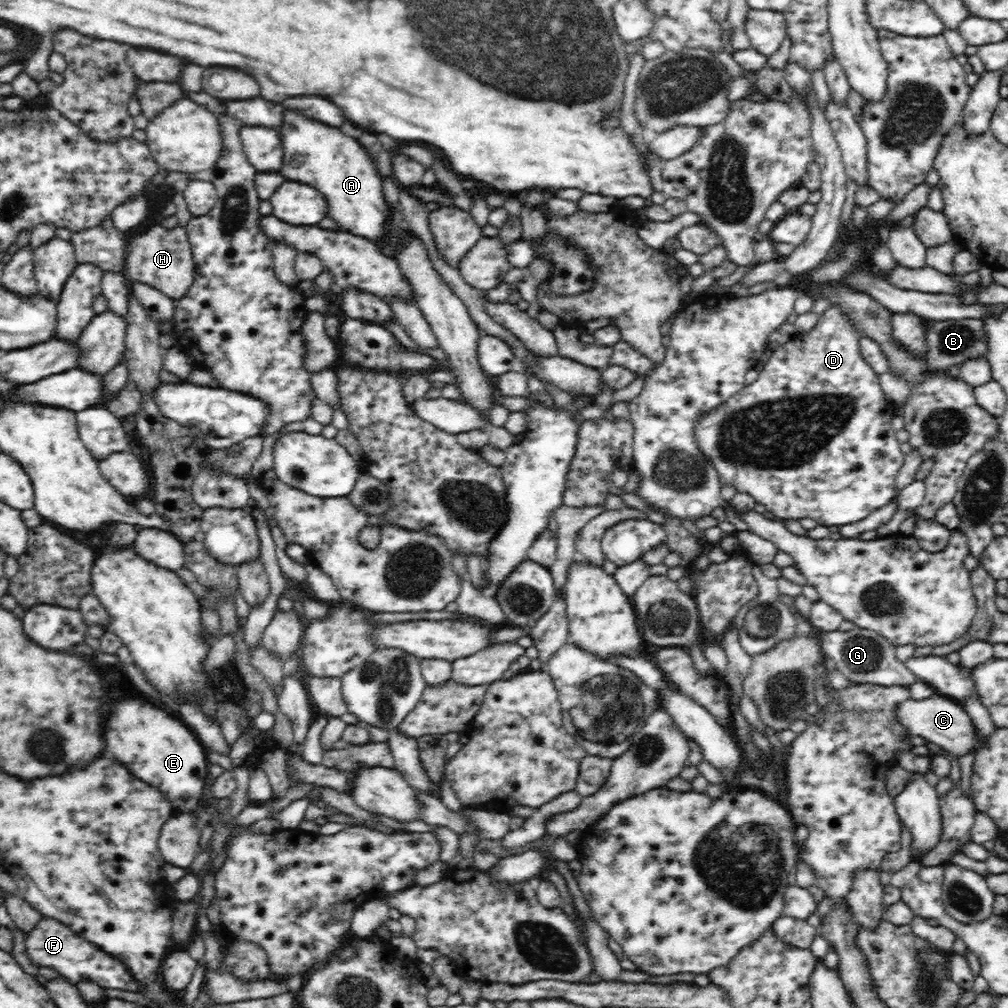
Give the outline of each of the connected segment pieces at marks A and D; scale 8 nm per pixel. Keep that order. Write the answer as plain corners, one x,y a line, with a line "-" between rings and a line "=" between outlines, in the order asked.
297,110
283,112
279,124
279,140
283,150
280,173
288,181
309,184
321,192
327,203
327,217
336,220
340,231
373,243
380,240
386,234
388,205
377,166
362,148
360,140
354,140
338,126
328,126
306,118
=
830,305
821,315
816,317
814,328
810,334
804,333
802,342
790,342
782,348
772,351
772,358
764,363
760,378
754,384
746,385
740,392
723,402
718,408
706,413
702,418
702,426
698,426
698,442
702,442
702,450
706,450
706,459
716,466
717,473
724,486
734,486
737,492
752,496
755,503
762,504
766,511
774,514
776,520
799,521
802,518
813,519
819,526
845,526
867,518
874,510
879,510
896,499
895,480
905,455
902,453
902,442
896,440
896,430
892,430
890,420
895,415
896,406
892,406
886,398
879,382
879,375
873,371
873,367
865,361
861,354
860,340
862,329
852,321
852,317
842,309
842,305

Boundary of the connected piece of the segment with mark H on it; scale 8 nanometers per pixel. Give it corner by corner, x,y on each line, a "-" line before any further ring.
161,224
153,225
147,231
136,235
128,244
125,258
126,276
132,281
156,288
173,302
187,294
193,279
193,267
190,241
184,226
177,225
166,230

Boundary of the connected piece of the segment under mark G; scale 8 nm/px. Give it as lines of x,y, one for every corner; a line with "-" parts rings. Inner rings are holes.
855,627
849,632
824,632
816,630
816,638
825,657
832,658
838,669
856,685
878,684
880,686
912,686
921,680
896,657
895,646
876,632

